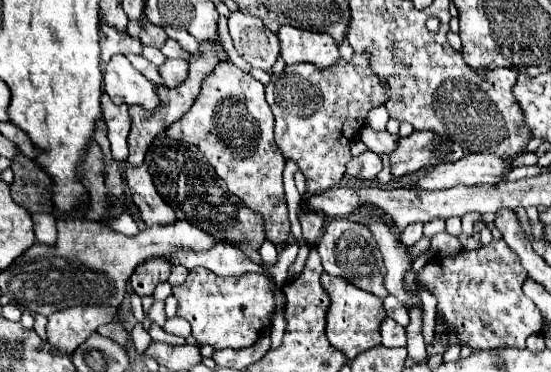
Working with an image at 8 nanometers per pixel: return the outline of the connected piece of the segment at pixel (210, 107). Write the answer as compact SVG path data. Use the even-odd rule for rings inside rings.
M220 61L202 81L202 89L190 111L166 131L176 141L190 143L202 151L220 179L226 181L246 207L264 217L266 239L274 245L286 243L290 235L288 209L282 189L284 157L274 145L274 115L264 97L264 85L230 61Z

